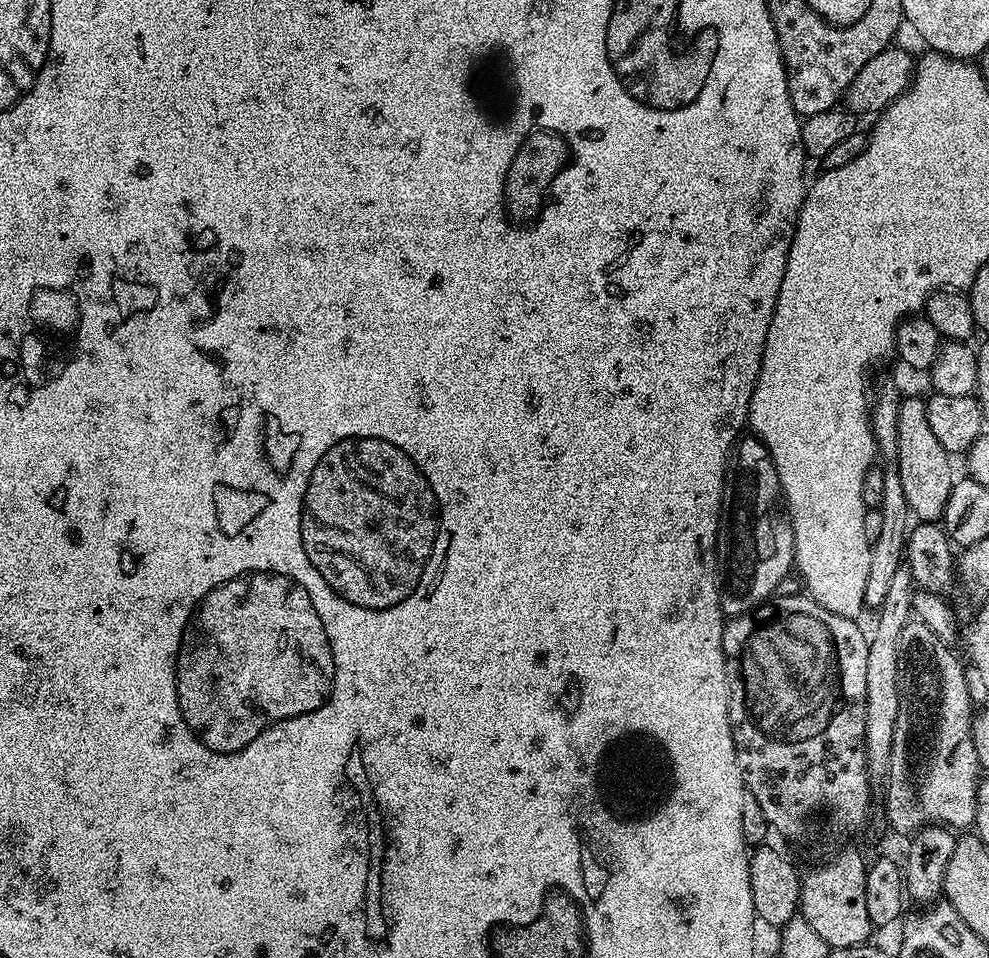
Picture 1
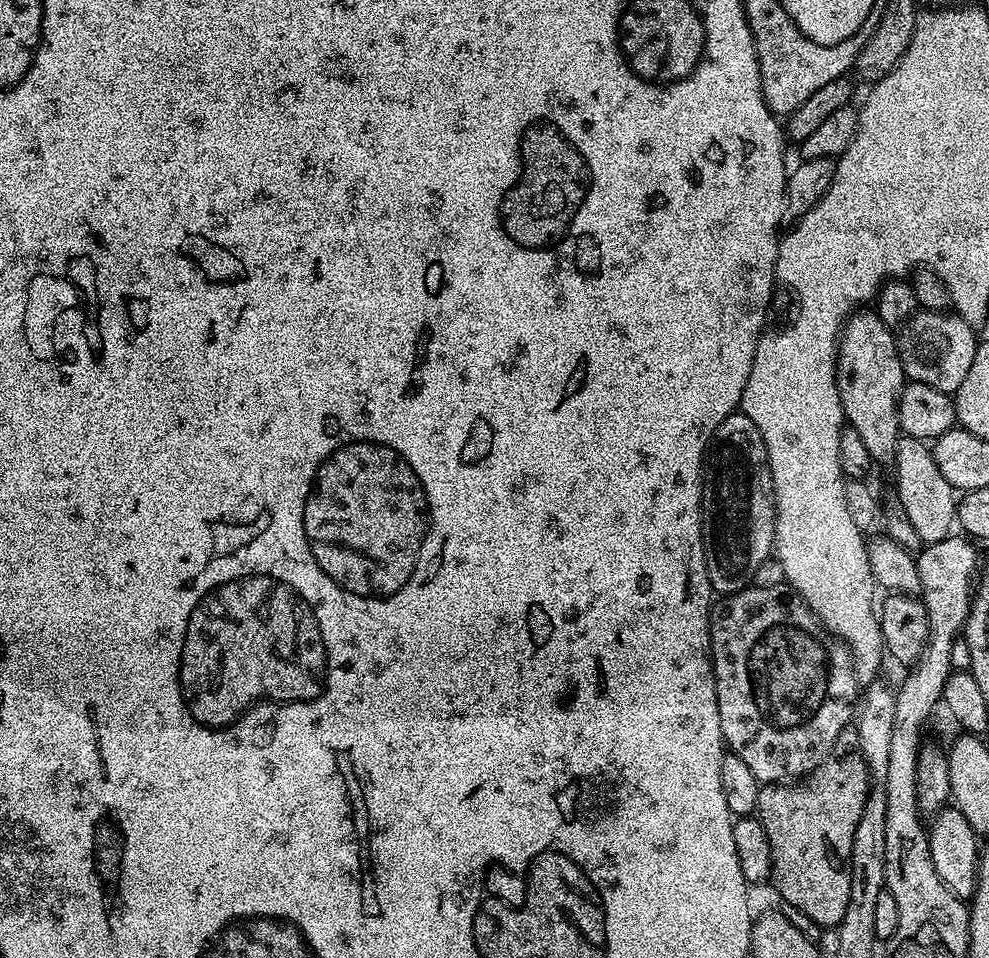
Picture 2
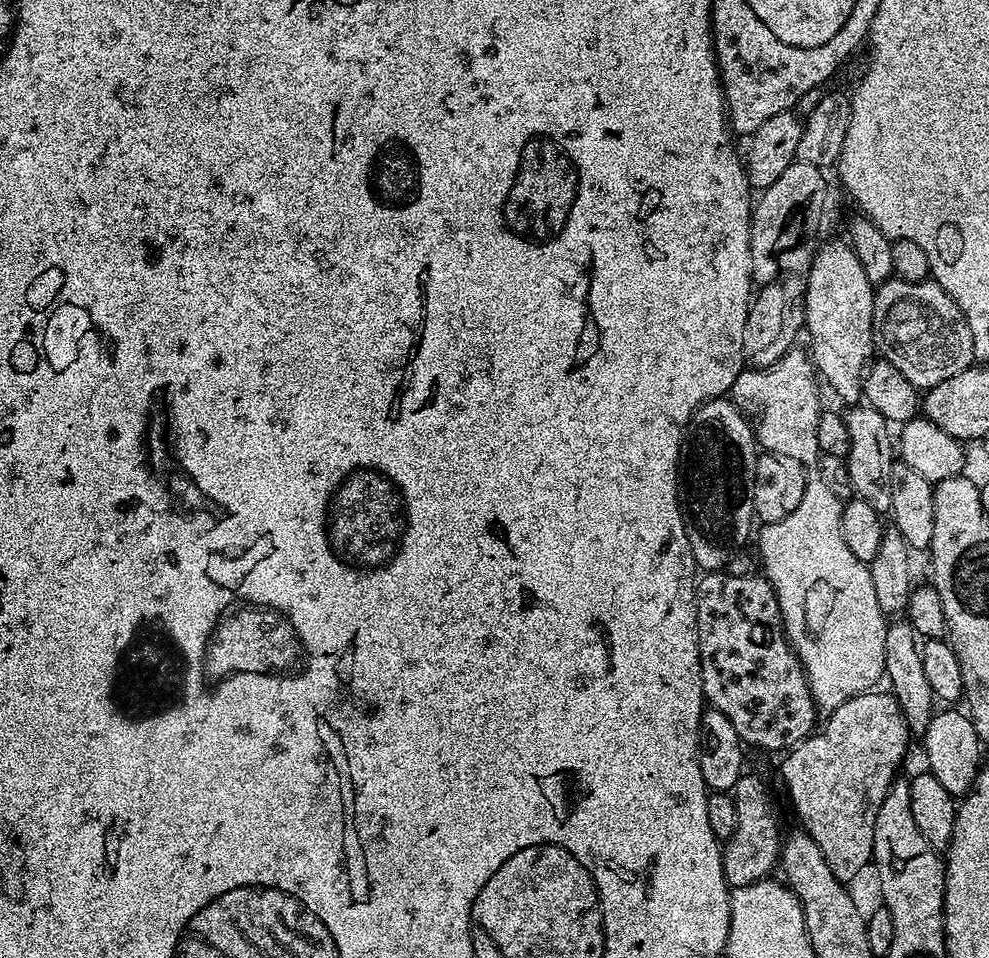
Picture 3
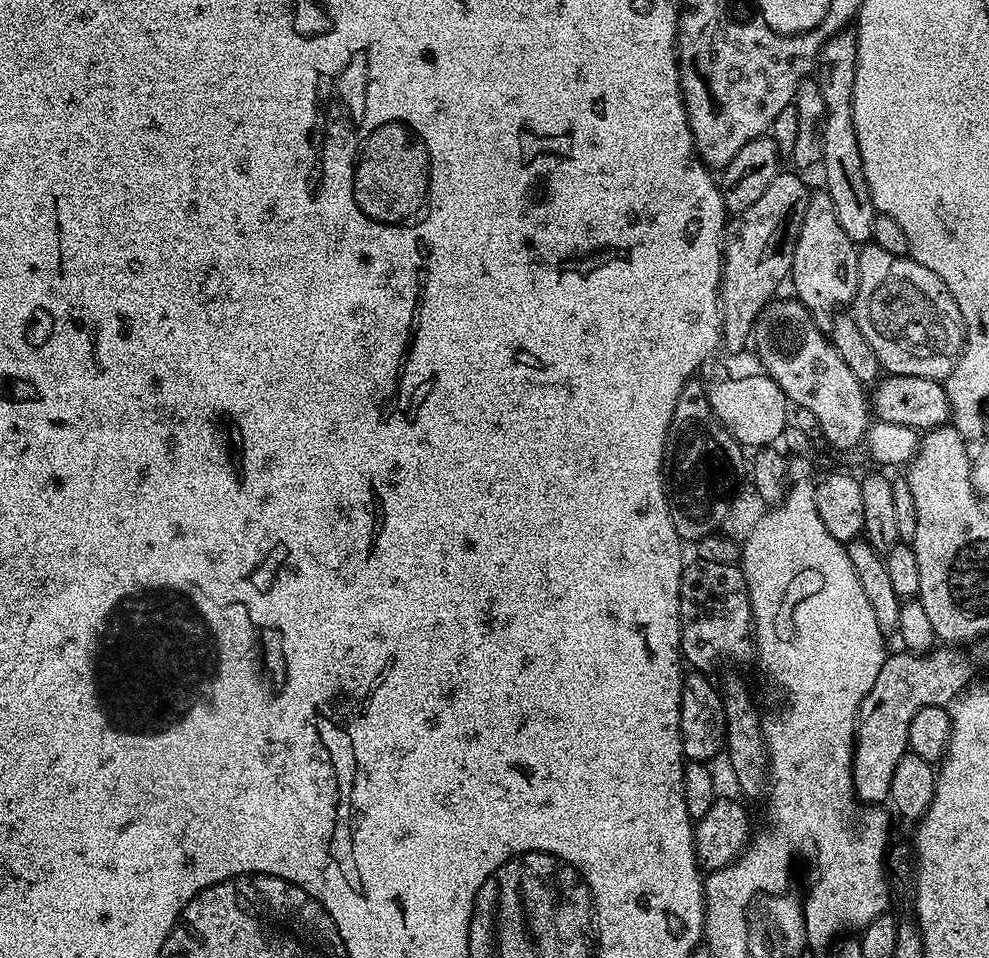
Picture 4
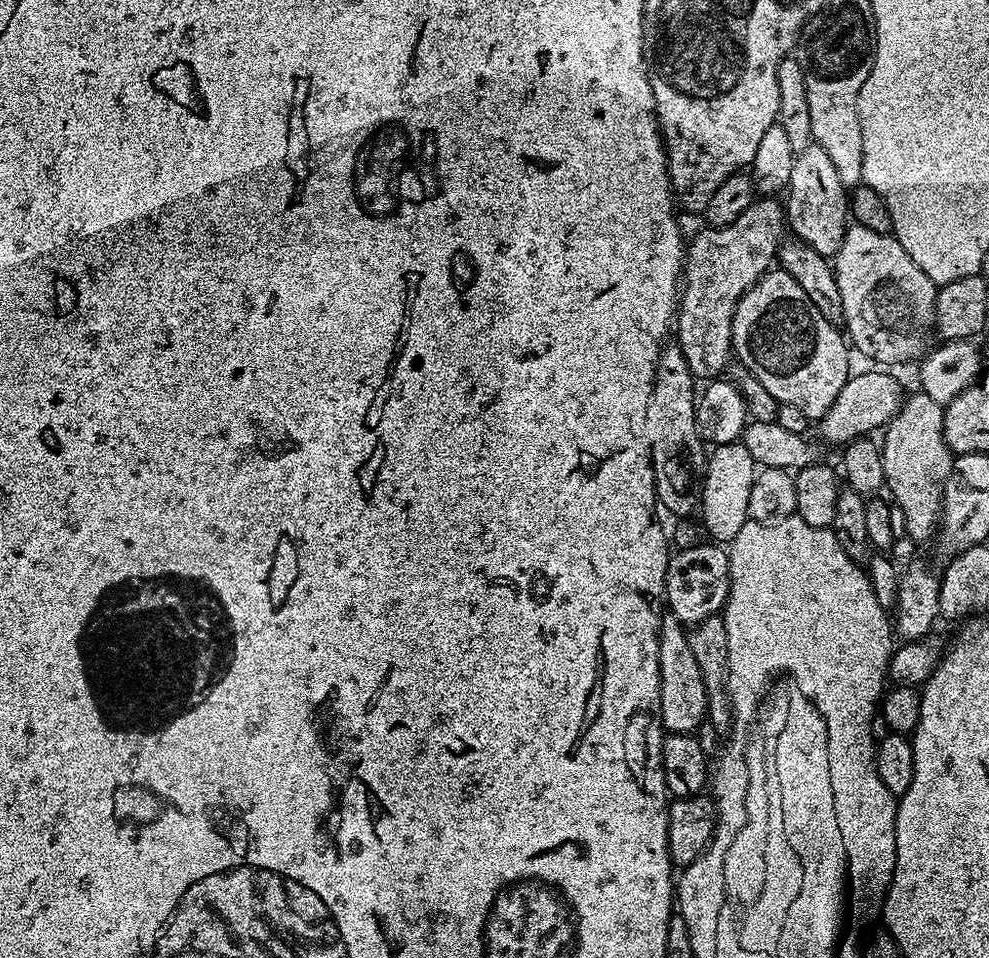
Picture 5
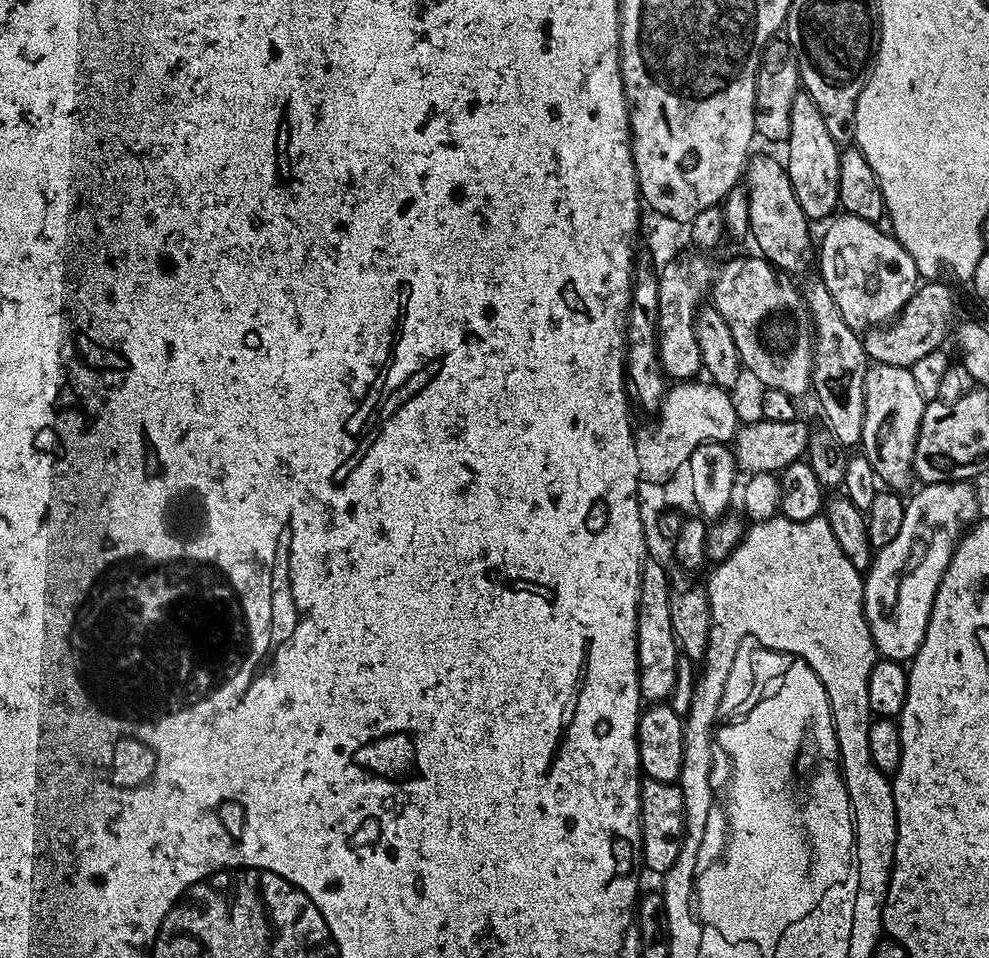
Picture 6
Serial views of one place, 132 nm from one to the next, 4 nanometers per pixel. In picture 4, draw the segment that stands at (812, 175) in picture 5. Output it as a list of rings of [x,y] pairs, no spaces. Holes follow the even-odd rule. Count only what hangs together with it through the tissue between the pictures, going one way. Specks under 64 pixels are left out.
[[[819,191],[811,193],[806,206],[806,218],[802,218],[798,246],[794,246],[790,285],[796,291],[793,292],[795,299],[801,300],[817,321],[824,322],[855,300],[860,254],[857,245],[846,238],[846,230],[842,230],[834,214],[834,202],[830,202],[827,191]]]

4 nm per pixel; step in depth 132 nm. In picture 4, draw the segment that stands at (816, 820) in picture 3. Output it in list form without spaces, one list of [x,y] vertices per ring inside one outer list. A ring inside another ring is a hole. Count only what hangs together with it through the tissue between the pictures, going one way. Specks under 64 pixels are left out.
[[[936,646],[923,654],[899,650],[885,655],[870,694],[860,704],[852,753],[852,784],[861,801],[879,805],[889,799],[890,781],[902,754],[909,751],[910,722],[923,707],[951,705],[969,687],[972,660],[960,646]]]

